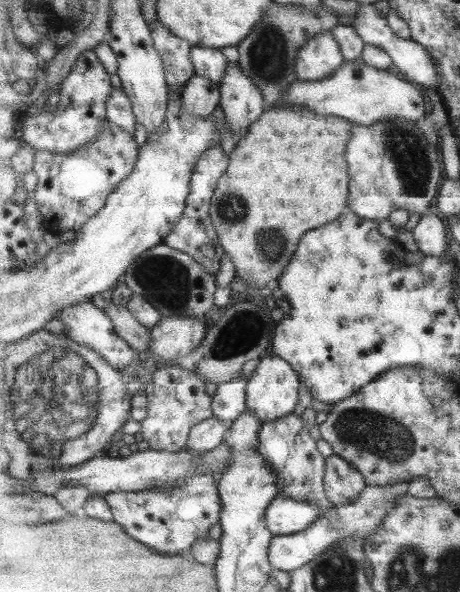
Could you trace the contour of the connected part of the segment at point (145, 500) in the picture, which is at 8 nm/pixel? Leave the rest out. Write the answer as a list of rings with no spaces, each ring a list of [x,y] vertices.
[[[199,472],[196,476],[189,478],[184,486],[176,488],[153,488],[134,492],[113,492],[104,495],[112,509],[114,521],[123,526],[123,529],[132,538],[143,542],[153,550],[162,554],[189,554],[193,544],[203,536],[209,534],[212,525],[221,522],[222,500],[219,493],[219,478],[214,474]]]

